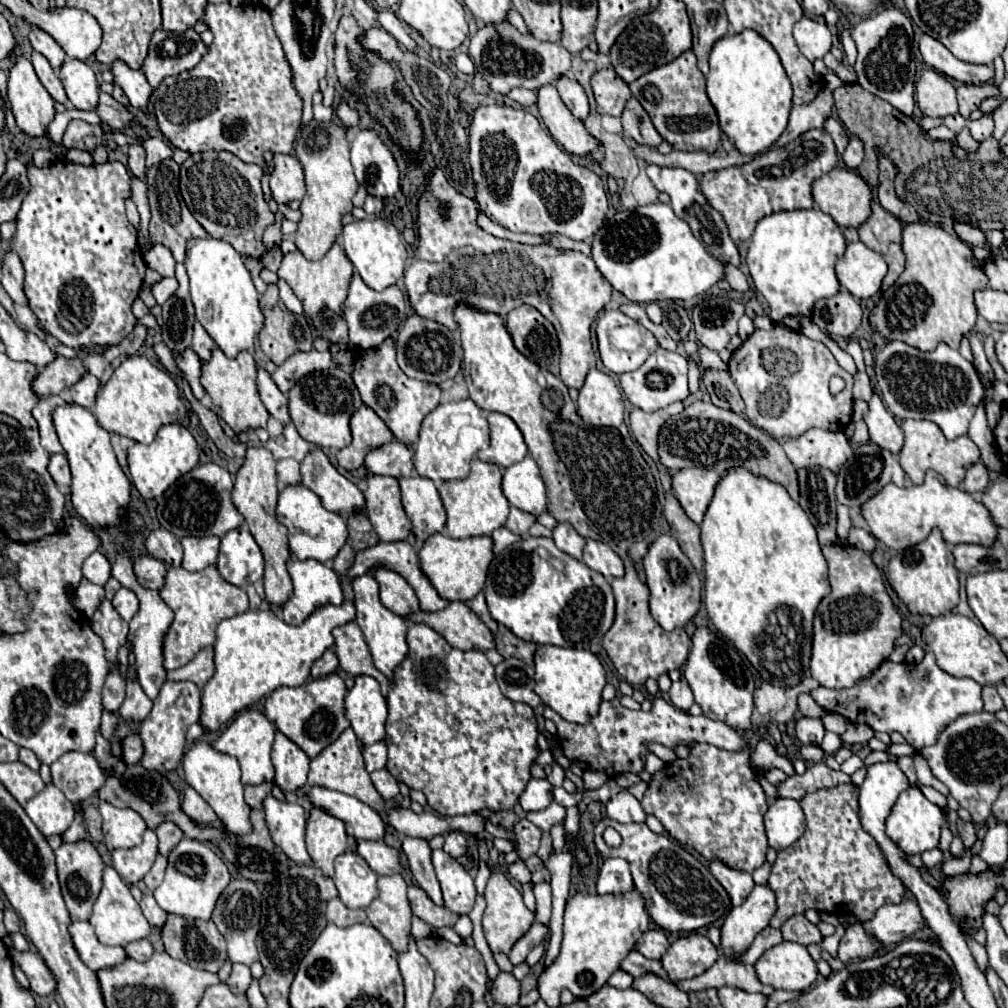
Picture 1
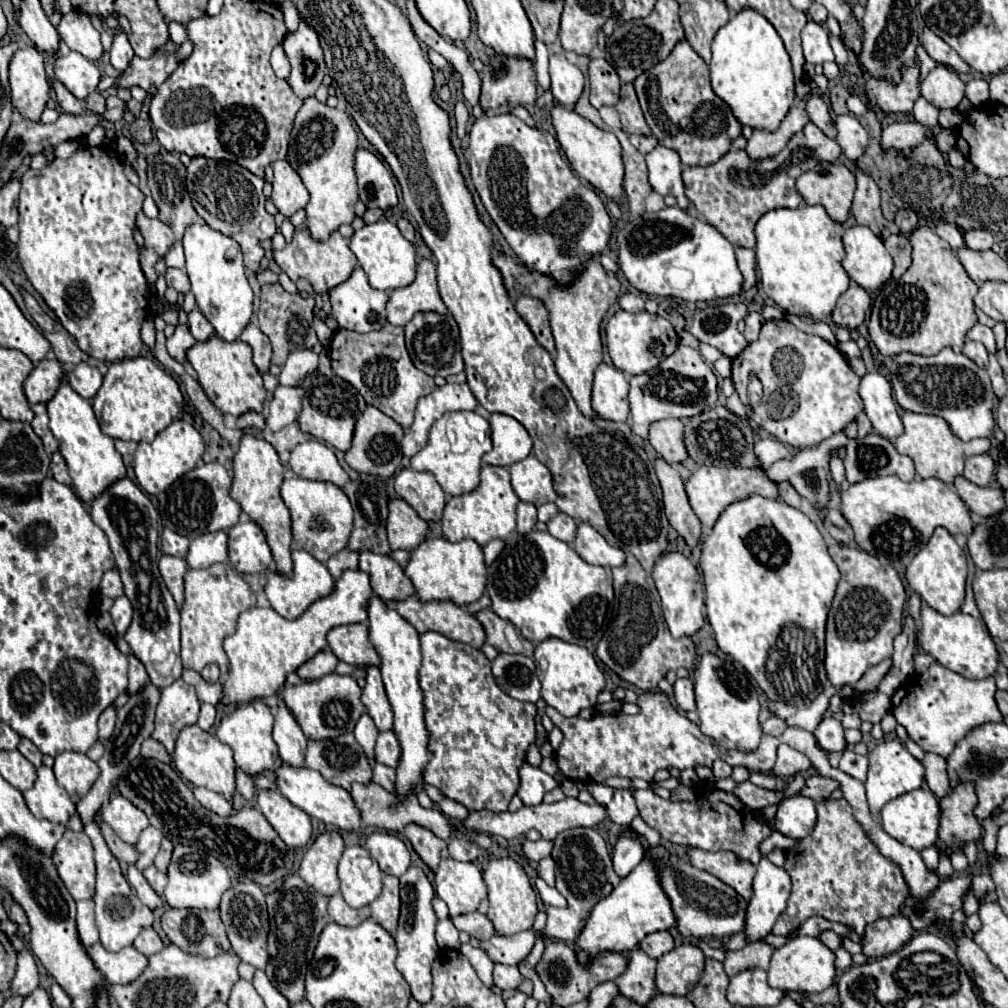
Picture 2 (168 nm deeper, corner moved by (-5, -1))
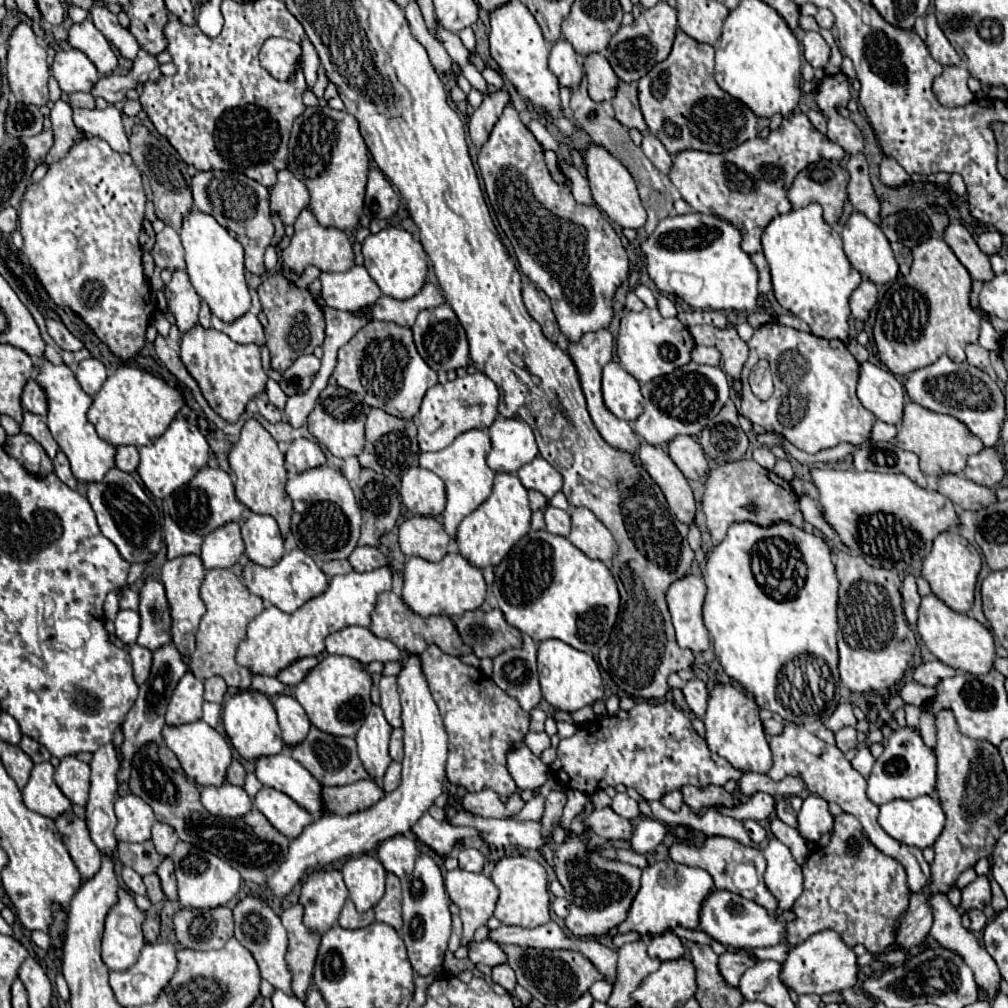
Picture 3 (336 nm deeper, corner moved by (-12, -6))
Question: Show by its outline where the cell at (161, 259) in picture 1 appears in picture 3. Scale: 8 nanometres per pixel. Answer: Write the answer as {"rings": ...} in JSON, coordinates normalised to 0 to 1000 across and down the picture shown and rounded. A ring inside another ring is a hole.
{"rings":[[[175,268],[163,292],[167,296],[167,308],[175,315],[175,323],[179,325],[179,329],[187,329],[187,325],[196,319],[198,308],[198,294],[190,286],[187,272],[183,268]]]}

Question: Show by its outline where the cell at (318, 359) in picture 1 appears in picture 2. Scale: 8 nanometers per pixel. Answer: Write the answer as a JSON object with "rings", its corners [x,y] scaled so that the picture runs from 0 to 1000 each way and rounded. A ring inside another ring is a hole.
{"rings":[[[291,348],[279,366],[277,380],[283,384],[295,384],[303,374],[311,372],[316,364],[316,352],[313,348]]]}

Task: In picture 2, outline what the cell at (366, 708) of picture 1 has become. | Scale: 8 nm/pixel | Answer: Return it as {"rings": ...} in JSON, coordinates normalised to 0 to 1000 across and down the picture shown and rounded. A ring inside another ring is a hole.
{"rings":[[[374,662],[364,664],[358,697],[362,699],[362,705],[372,715],[372,721],[376,725],[386,725],[390,721],[390,705],[388,705],[386,693],[382,689],[382,682],[380,682],[378,668]]]}

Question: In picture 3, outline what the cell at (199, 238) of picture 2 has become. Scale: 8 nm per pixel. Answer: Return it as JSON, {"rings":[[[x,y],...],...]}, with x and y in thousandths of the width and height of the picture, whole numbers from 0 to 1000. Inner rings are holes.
{"rings":[[[190,206],[179,226],[181,244],[185,250],[185,270],[196,294],[208,304],[210,312],[218,317],[234,317],[248,306],[248,290],[244,282],[244,266],[242,266],[242,246],[240,242],[226,232],[222,224],[218,224],[210,214]]]}

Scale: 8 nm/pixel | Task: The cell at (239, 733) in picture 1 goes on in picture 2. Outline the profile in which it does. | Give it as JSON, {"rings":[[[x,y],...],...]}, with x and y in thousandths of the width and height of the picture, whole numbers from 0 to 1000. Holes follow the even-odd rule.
{"rings":[[[255,693],[255,695],[249,695],[249,697],[237,699],[227,711],[223,711],[215,721],[215,733],[231,743],[235,761],[241,767],[253,771],[261,765],[269,765],[273,761],[275,753],[277,753],[275,739],[269,731],[269,725],[271,725],[271,709],[269,709],[267,701],[261,695]]]}

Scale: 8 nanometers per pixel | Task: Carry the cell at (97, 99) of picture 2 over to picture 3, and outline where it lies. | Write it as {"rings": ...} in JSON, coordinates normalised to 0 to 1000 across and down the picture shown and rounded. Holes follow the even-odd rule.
{"rings":[[[71,91],[69,93],[69,103],[73,107],[93,107],[93,95],[83,93],[83,91]]]}

